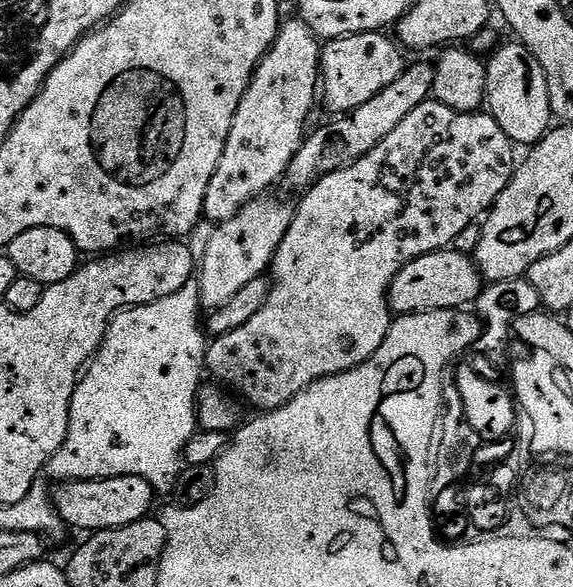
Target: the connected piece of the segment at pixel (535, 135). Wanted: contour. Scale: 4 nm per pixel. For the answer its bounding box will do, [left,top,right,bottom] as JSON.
[485,41,554,145]

